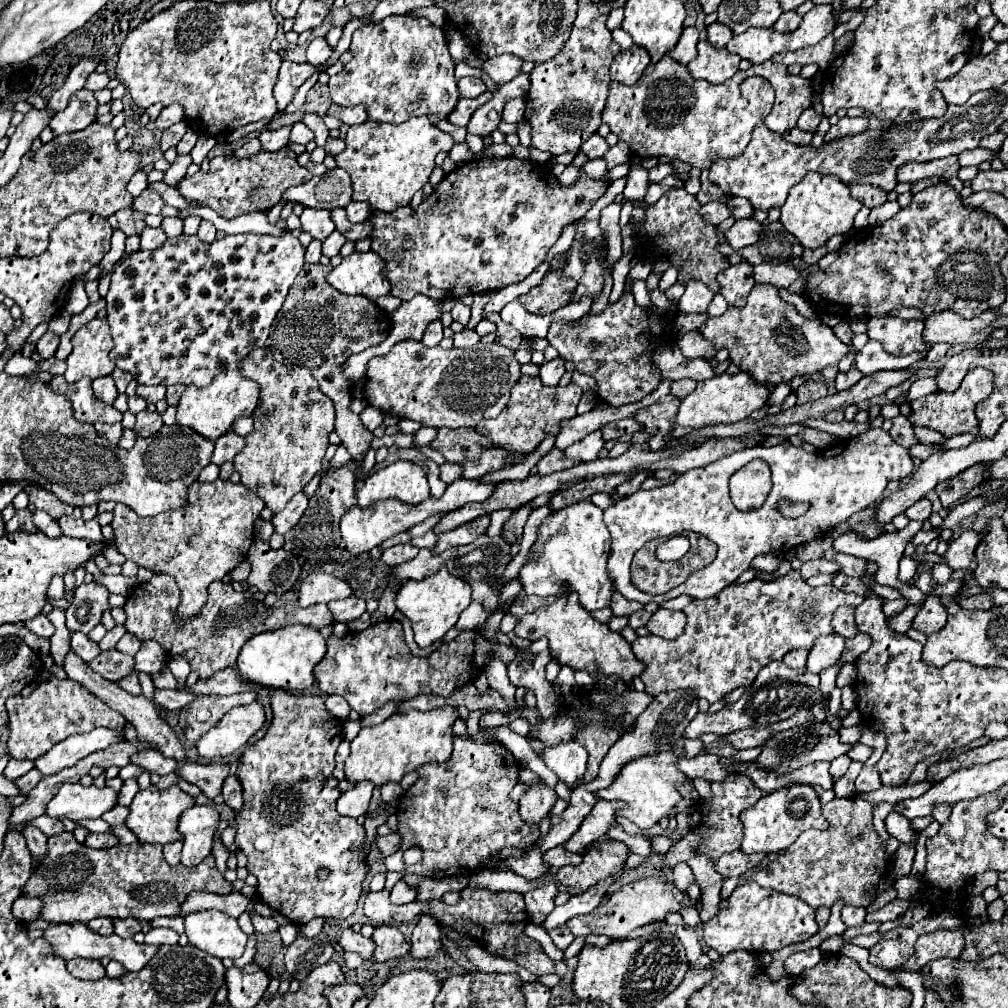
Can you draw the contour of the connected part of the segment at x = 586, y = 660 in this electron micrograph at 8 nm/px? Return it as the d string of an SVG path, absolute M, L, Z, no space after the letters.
M566 588L558 596L516 596L512 606L508 608L508 614L518 618L518 624L514 628L514 634L528 640L540 640L548 638L552 654L560 660L560 664L566 664L574 670L588 670L590 674L600 668L602 674L610 676L616 674L626 684L632 682L634 676L640 676L644 670L644 664L636 660L630 644L618 634L608 628L608 624L598 622L592 618L592 614L580 604L576 592L566 592Z

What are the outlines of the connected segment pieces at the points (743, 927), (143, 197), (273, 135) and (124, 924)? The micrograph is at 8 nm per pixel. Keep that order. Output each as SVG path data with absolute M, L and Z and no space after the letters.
M744 882L742 886L736 886L732 896L728 898L728 904L720 908L720 912L712 920L702 922L704 942L710 948L718 950L722 956L734 950L748 950L752 954L774 952L784 946L804 942L816 932L818 924L814 920L812 906L804 904L804 900L796 896L762 888L756 882Z
M146 188L138 198L134 198L132 210L140 210L144 214L160 214L164 208L164 200L160 198L160 194L154 188Z
M284 126L278 130L264 130L258 138L262 144L262 150L280 150L288 144L288 136L290 136L290 128L292 126Z
M116 918L116 928L114 928L114 932L118 934L118 936L124 936L124 938L132 938L134 934L138 934L142 930L142 924L140 924L140 920L136 920L136 918Z

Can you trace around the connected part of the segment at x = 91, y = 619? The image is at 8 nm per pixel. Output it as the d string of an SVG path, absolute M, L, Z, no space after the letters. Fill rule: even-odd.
M92 582L92 584L82 584L76 588L74 592L74 600L70 604L70 608L66 610L66 626L70 632L90 632L102 618L102 612L108 610L108 590L106 586L98 584L98 582Z

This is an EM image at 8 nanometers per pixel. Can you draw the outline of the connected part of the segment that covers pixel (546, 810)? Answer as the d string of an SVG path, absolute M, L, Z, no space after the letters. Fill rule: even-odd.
M530 786L526 796L520 800L520 818L530 826L540 824L540 820L550 814L556 800L556 792L548 786Z

